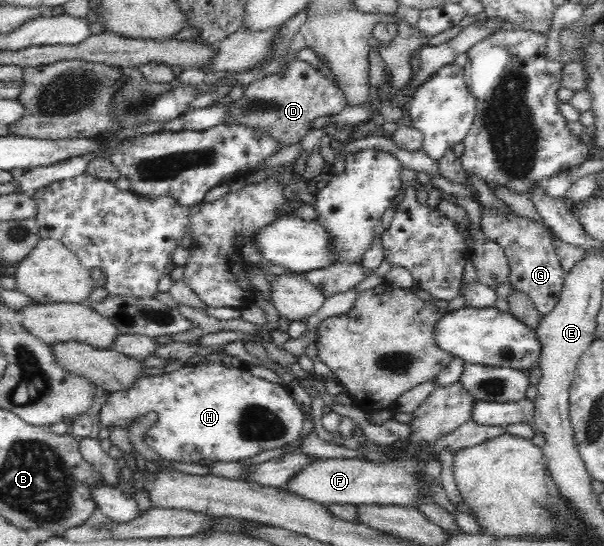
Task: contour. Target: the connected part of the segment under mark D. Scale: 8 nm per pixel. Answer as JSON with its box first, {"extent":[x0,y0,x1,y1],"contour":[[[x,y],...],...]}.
{"extent":[223,58,346,148],"contour":[[[294,58],[281,64],[276,72],[266,74],[243,86],[242,94],[225,108],[223,115],[226,118],[223,124],[241,124],[242,127],[266,131],[276,141],[282,143],[281,148],[288,148],[288,146],[296,146],[307,134],[310,134],[320,118],[337,116],[338,112],[342,112],[346,106],[345,95],[330,77],[312,64]]]}

